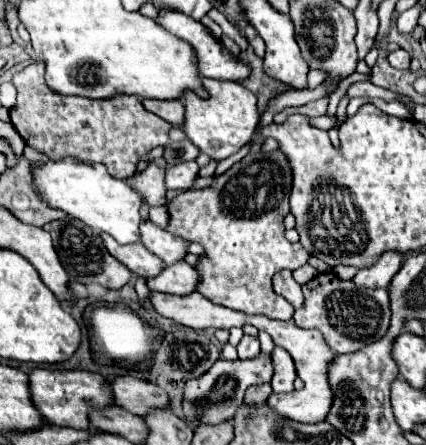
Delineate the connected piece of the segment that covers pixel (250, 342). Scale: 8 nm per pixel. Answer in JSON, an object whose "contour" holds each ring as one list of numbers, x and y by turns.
{"contour":[[243,336,243,340,239,342,237,346,237,352,239,352,239,358,241,360,247,360,247,358,253,358,253,356,259,356,259,340,253,338,253,336]]}

